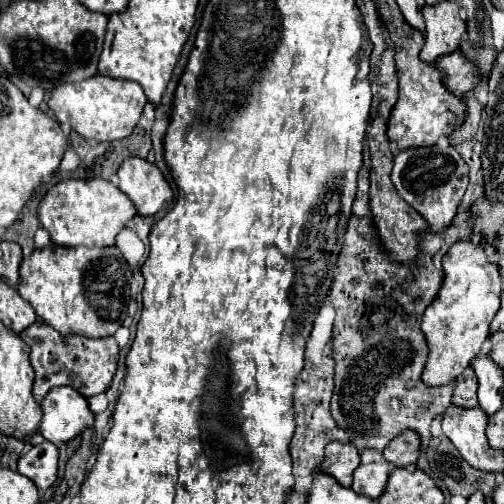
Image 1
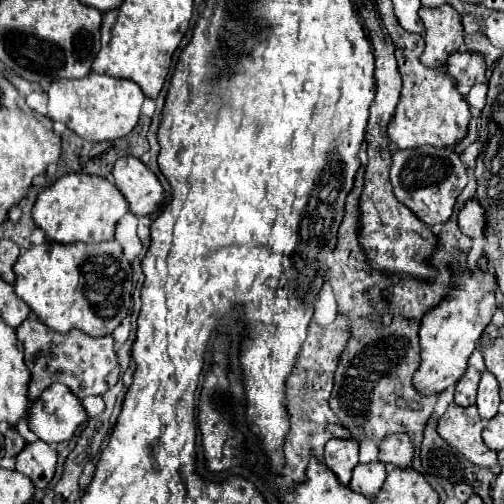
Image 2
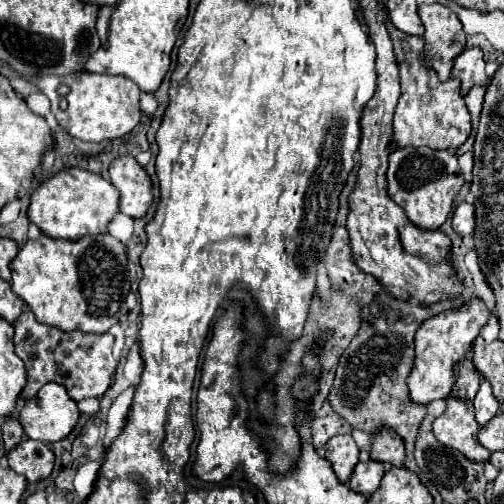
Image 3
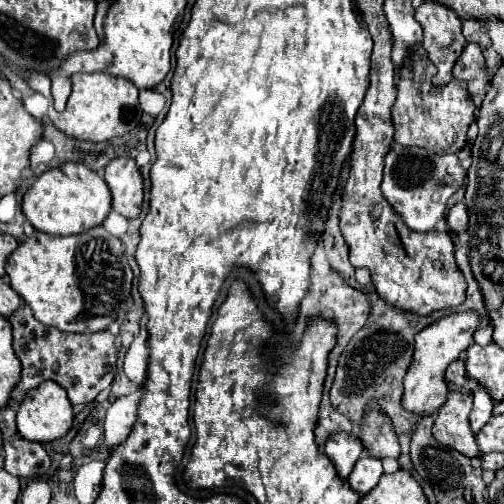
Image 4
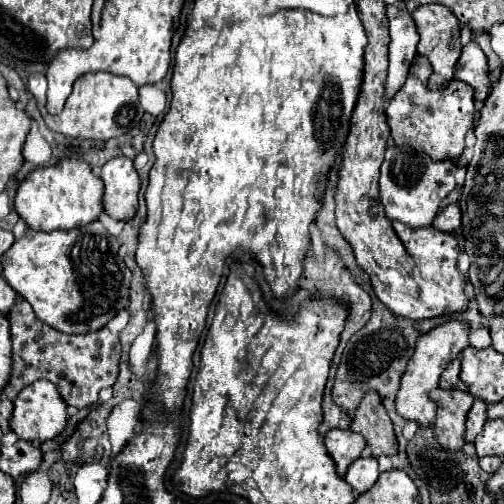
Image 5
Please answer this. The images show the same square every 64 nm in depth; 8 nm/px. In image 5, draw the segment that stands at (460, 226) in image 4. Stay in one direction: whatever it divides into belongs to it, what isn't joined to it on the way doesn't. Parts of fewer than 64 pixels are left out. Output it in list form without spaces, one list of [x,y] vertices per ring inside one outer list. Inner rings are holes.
[[[450,204],[442,208],[436,218],[432,220],[432,228],[442,230],[442,232],[456,232],[460,230],[460,208],[458,204]]]

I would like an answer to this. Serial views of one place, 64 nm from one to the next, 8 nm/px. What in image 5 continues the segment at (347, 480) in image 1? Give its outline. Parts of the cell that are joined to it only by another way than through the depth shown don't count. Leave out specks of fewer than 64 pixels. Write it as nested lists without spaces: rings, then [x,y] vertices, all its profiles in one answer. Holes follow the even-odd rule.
[[[330,430],[324,436],[324,444],[336,464],[338,476],[346,474],[348,466],[362,454],[362,450],[366,446],[364,436],[360,436],[358,432],[352,432],[352,430]]]

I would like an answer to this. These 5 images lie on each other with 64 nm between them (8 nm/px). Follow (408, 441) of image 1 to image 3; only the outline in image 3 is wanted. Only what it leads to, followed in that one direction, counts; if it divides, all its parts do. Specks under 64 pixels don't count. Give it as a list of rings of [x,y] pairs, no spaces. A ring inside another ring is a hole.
[[[378,428],[370,444],[370,458],[390,462],[400,468],[404,464],[404,442],[392,428]]]

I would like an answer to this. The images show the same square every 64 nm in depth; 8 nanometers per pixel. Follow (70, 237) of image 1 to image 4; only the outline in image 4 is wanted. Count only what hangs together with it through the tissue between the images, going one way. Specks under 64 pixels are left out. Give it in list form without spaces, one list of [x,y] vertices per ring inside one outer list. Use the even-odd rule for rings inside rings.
[[[68,162],[42,172],[22,196],[26,220],[40,232],[70,236],[100,224],[110,212],[110,192],[104,180],[80,162]]]

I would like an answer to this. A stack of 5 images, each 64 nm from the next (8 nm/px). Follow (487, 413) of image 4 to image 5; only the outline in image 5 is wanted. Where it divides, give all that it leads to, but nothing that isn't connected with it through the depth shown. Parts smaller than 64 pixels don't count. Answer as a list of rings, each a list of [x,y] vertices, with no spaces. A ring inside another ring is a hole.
[[[474,400],[470,412],[468,412],[468,420],[466,420],[466,430],[464,430],[464,440],[466,444],[468,442],[474,442],[474,438],[478,436],[478,432],[482,430],[486,418],[484,418],[484,412],[486,412],[486,406],[482,400]]]

